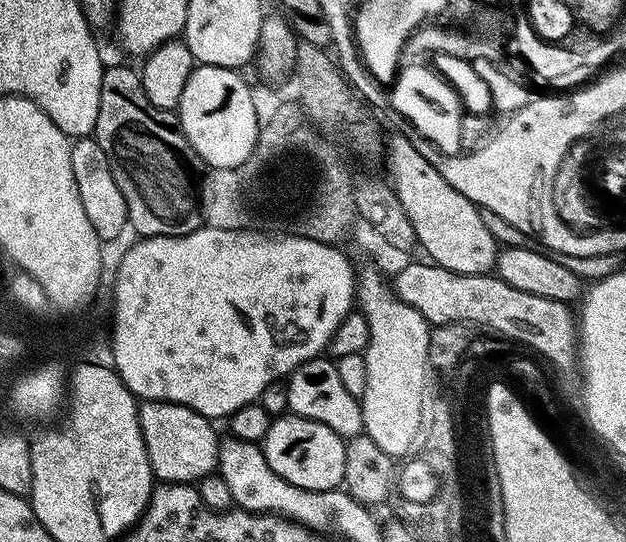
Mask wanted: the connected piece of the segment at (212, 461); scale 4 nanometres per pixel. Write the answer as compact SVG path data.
M149 399L139 403L139 424L156 480L195 485L218 468L221 439L211 428L214 427L212 420L201 413L185 405Z

